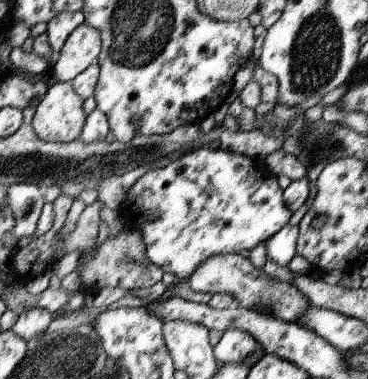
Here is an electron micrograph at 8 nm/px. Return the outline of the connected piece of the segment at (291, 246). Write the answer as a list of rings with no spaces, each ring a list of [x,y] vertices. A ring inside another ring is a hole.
[[[288,223],[273,238],[266,242],[266,260],[274,261],[276,265],[289,267],[290,262],[297,255],[296,247],[299,237],[299,225]]]

